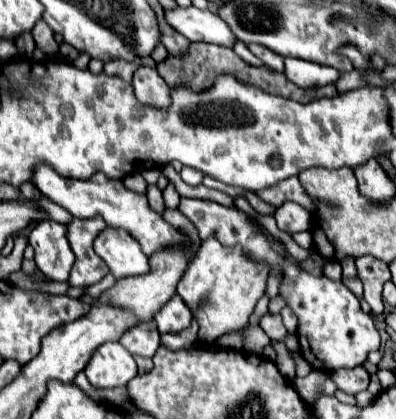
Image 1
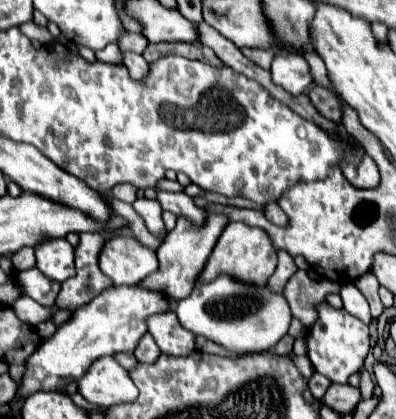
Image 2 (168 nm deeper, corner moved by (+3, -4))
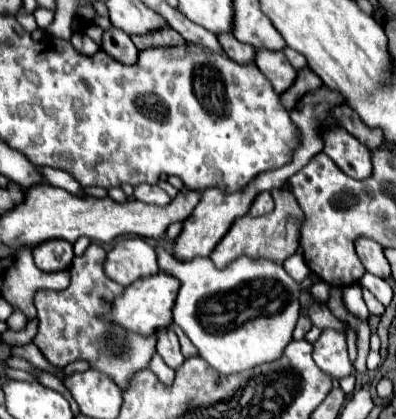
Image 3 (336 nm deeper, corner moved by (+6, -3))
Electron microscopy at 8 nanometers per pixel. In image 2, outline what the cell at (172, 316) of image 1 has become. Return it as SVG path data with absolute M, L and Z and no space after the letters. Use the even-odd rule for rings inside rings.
M175 312L155 314L147 320L147 326L163 354L179 358L189 356L189 352L195 350L195 336L181 328Z

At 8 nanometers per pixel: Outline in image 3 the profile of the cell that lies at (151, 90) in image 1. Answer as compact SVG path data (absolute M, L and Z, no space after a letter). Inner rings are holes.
M112 27L110 31L104 33L102 49L110 57L114 57L116 61L120 61L124 65L132 65L132 63L138 61L138 49L134 47L132 39L124 31L118 31L116 27Z

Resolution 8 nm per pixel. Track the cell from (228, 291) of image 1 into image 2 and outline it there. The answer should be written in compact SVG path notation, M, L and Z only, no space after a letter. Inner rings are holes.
M229 222L217 242L217 246L213 248L203 272L199 274L199 280L203 282L211 282L215 280L219 274L233 274L235 278L243 280L243 282L251 282L251 284L265 284L271 274L275 272L277 266L277 248L273 248L273 242L269 240L269 234L261 228L253 228L247 226L243 222Z

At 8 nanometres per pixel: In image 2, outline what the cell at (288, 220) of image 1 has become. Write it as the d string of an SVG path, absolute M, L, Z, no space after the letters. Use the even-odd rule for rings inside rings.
M277 202L265 204L265 206L263 206L263 214L265 214L265 218L267 218L269 222L273 222L273 224L277 224L277 226L285 226L285 224L287 224L287 214L279 208Z

